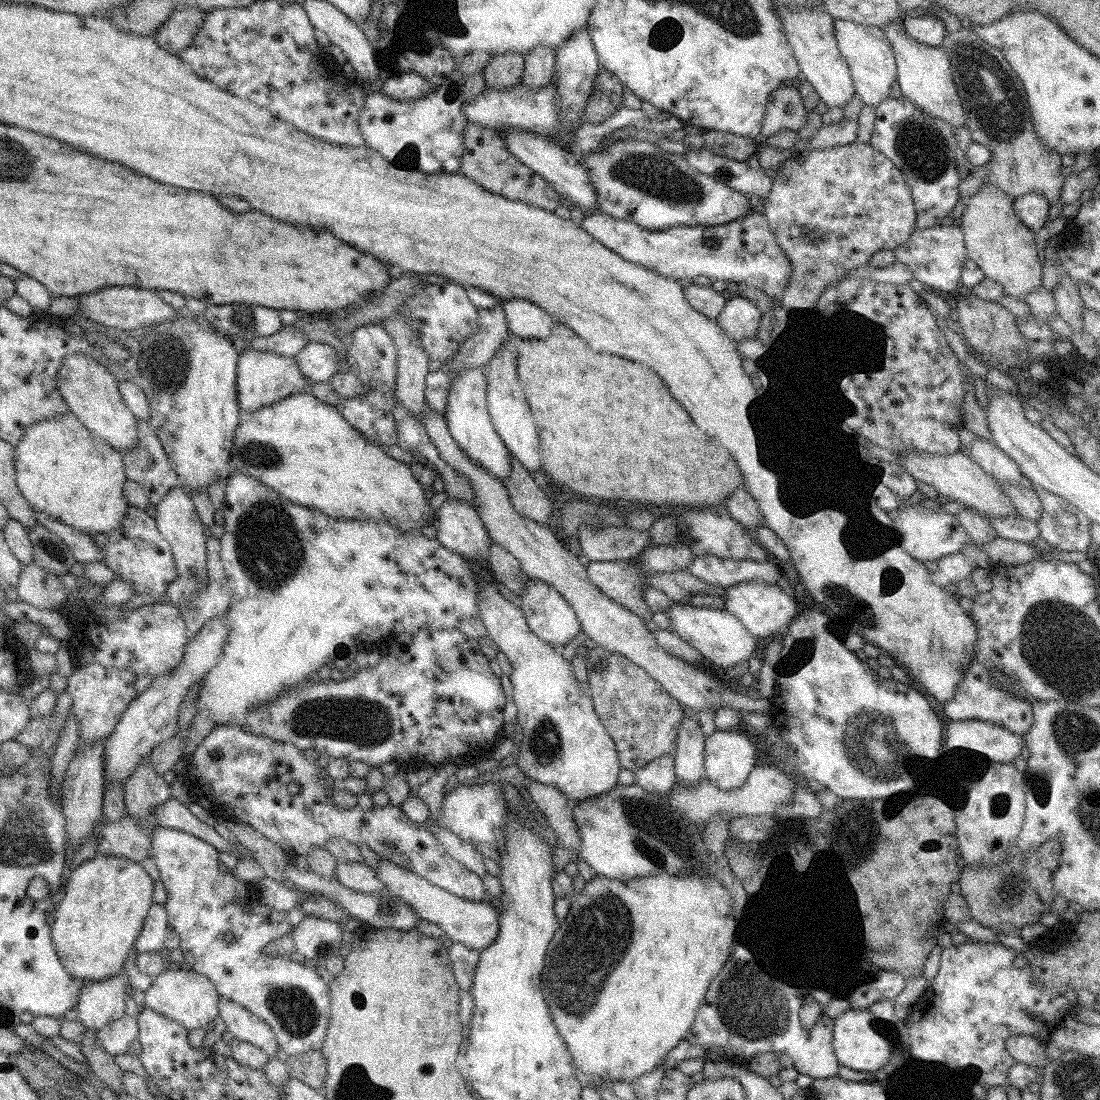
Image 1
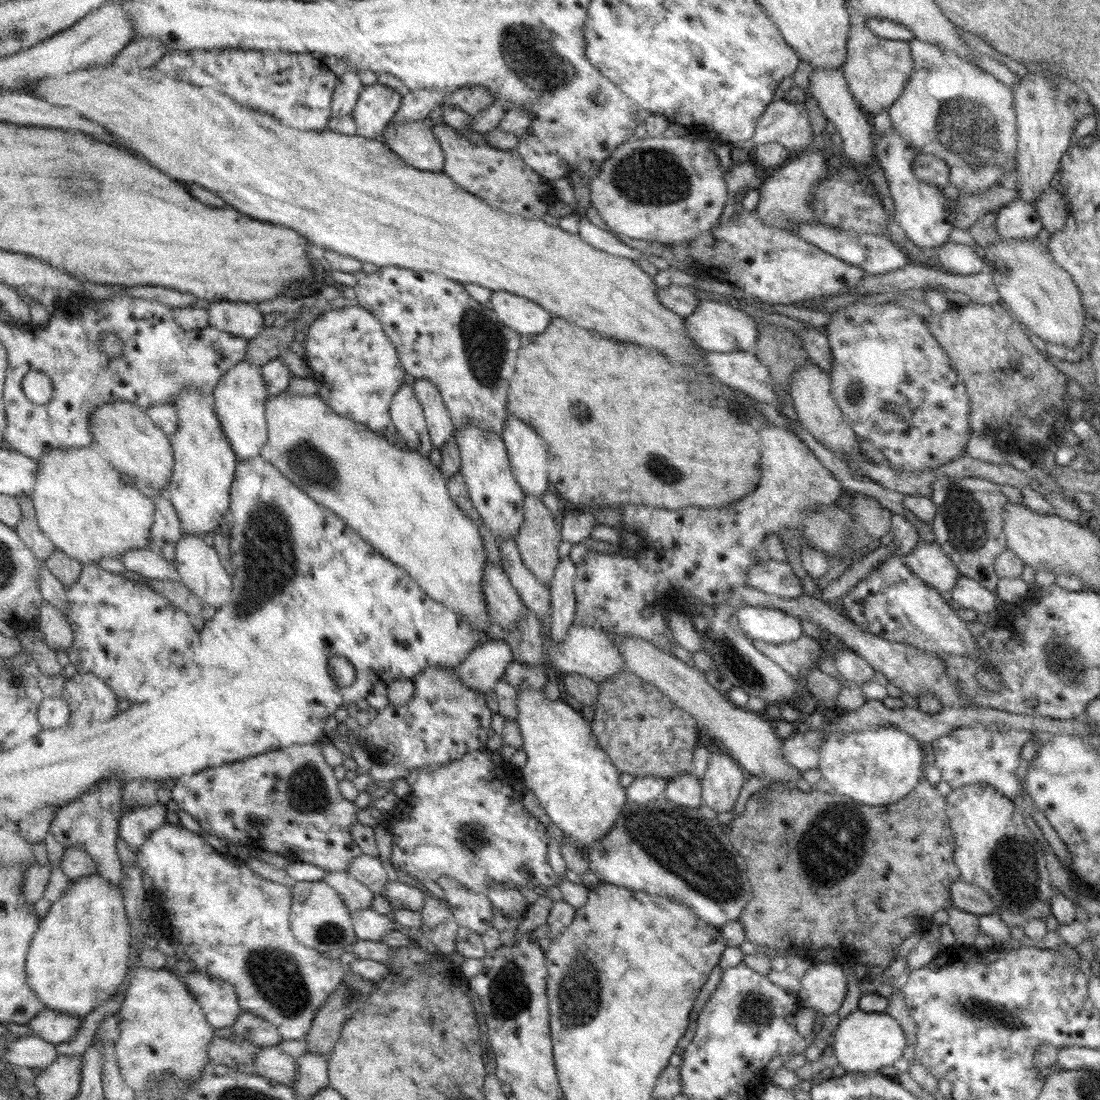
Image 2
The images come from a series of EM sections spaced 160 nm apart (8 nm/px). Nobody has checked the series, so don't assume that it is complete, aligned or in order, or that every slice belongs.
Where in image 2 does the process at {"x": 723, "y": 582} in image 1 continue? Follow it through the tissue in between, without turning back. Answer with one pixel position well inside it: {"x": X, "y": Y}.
{"x": 775, "y": 577}

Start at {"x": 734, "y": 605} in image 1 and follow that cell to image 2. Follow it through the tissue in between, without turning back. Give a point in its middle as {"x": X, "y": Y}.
{"x": 766, "y": 624}

